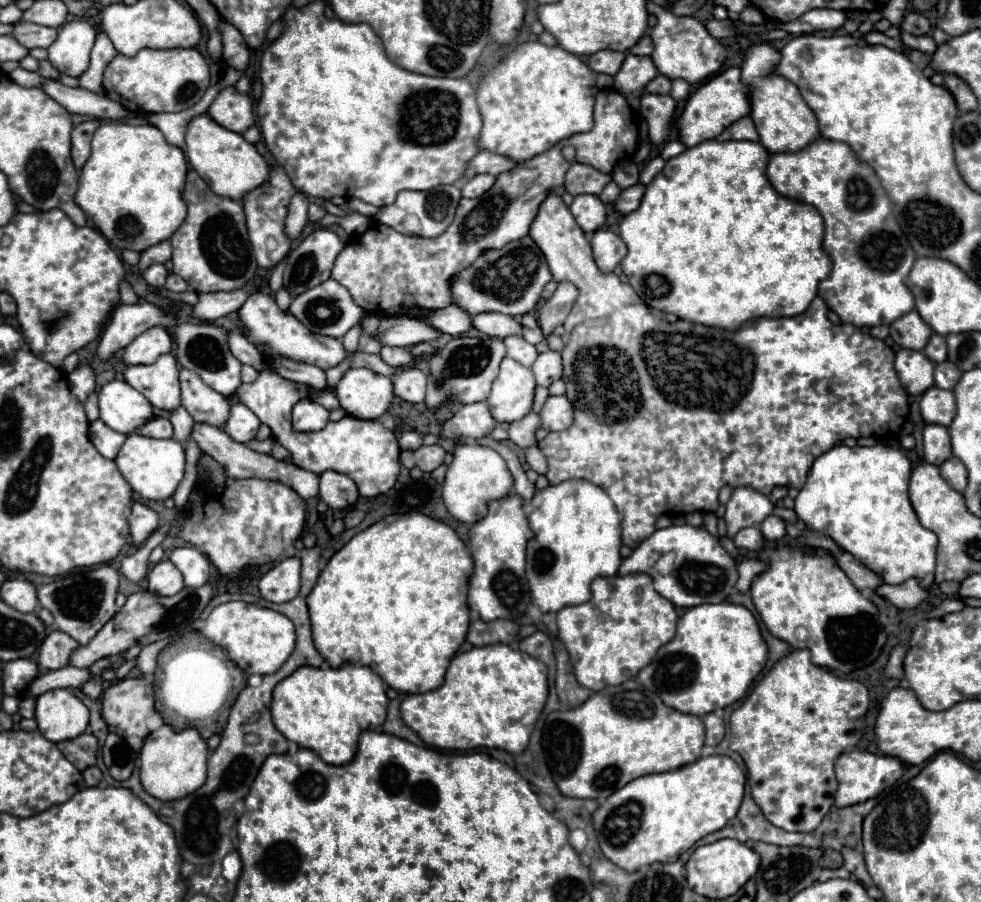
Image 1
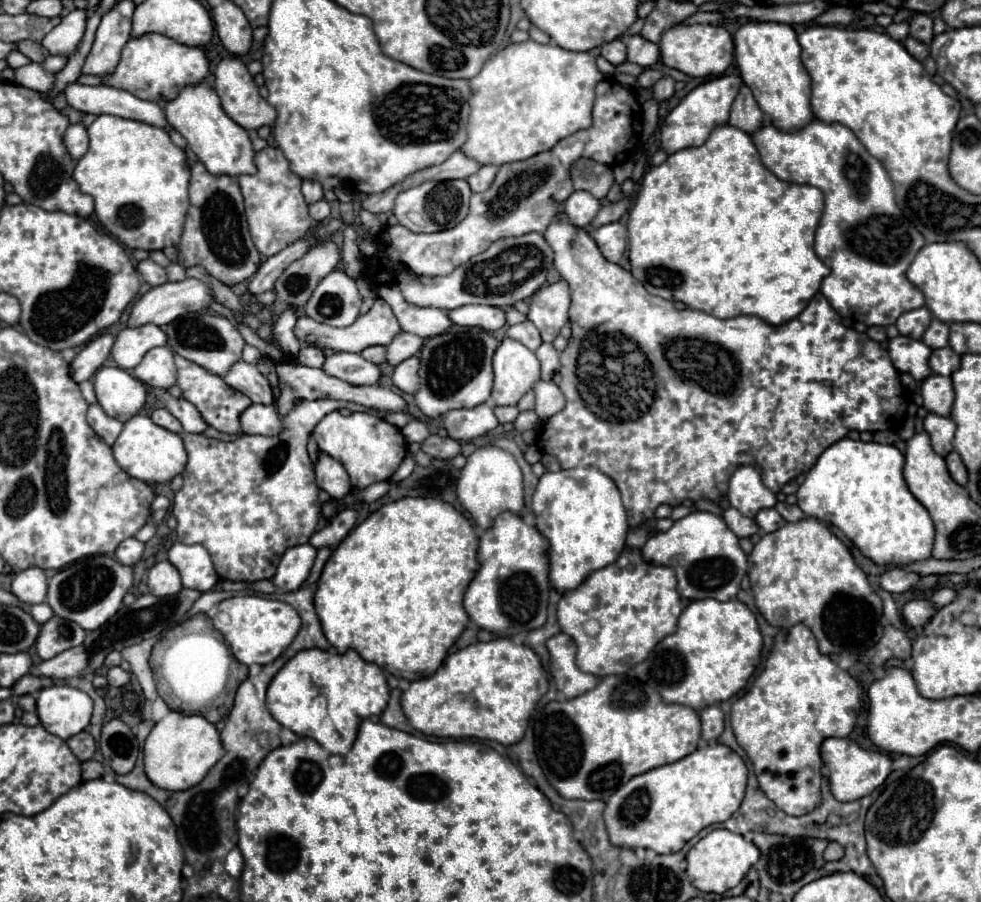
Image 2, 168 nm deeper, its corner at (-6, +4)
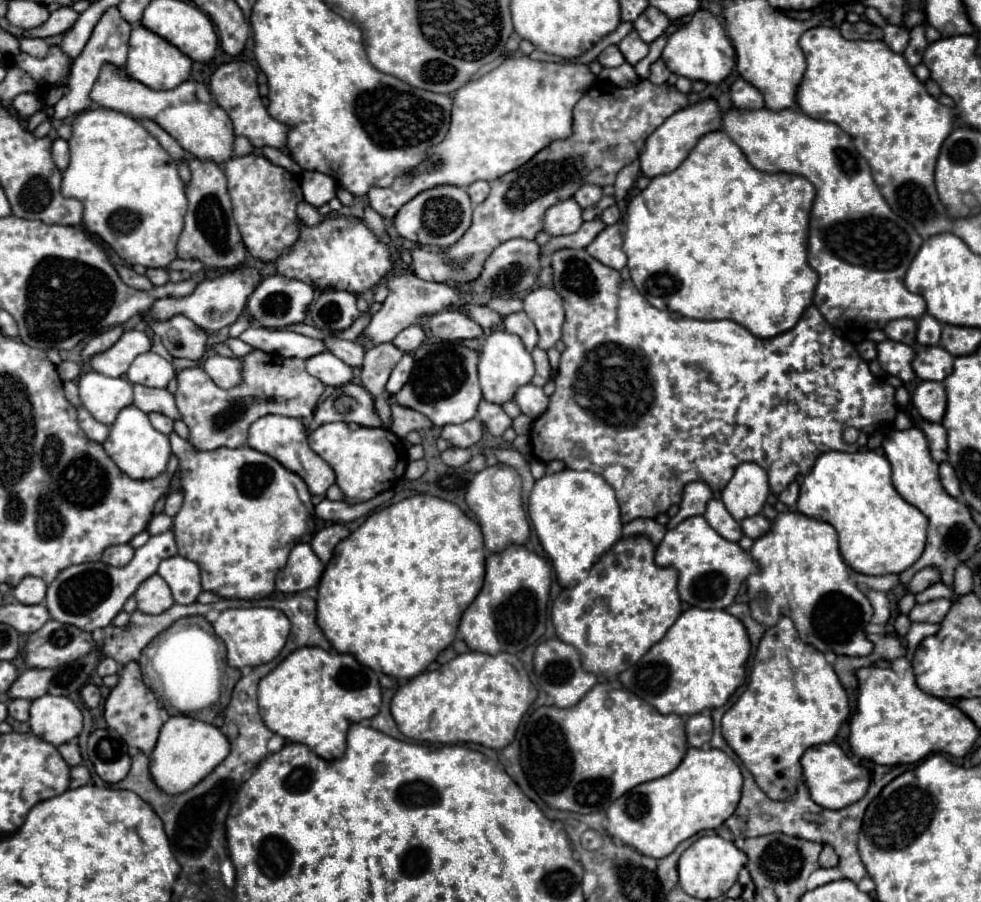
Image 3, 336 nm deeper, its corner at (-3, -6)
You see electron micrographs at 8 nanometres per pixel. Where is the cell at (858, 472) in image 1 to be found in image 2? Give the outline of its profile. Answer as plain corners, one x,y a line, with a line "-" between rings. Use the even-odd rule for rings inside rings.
843,438
831,444
797,490
797,504
809,516
837,526
879,566
913,564
931,558
935,526
903,478
905,456
893,444

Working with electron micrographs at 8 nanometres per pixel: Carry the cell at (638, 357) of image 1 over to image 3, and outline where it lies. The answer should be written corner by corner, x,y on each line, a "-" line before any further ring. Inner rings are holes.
558,250
552,254
552,268
554,268
554,290
564,300
566,310
566,322
562,328
562,342
566,344
566,350
562,352
558,376
556,376
556,392
550,396
550,406
542,416
538,416
532,424
530,438
534,456
538,460
564,460
566,468
572,470
592,470
616,490
616,498
620,504
622,522
630,522
634,518
656,518
658,514
667,513
672,504
680,504
682,490
688,482
702,480
706,482
714,492
722,490
726,482
732,478
734,470
742,462
756,462
768,472
769,486
772,494
780,494
798,475
806,475
812,470
816,458
830,450
844,450
844,452
856,452
860,450
868,436
876,432
878,424
894,422
896,418
896,400
894,400
894,388
892,386
874,386
876,378
872,372
868,374
868,364
860,358
856,348
848,342
838,338
832,332
832,326
822,318
816,306
810,306
804,316
798,320
798,324
774,338
754,338
746,328
738,326
732,320
690,320
690,318
672,318
670,312
654,308
632,284
632,280
622,280
618,270
612,270
598,260
594,260
586,250
-
854,426
860,430
860,438
856,444
846,444
842,438
842,432

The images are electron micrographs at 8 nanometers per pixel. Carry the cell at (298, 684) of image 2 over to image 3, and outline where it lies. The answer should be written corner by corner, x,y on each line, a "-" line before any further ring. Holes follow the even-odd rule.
302,646
288,654
258,684
258,704
266,726
290,740
306,744
324,760
342,758
350,724
378,714
382,702
378,674
356,662
352,654

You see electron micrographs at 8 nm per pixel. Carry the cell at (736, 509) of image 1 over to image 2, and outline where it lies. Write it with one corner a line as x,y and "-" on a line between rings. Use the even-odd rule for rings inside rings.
741,466
731,476
727,498
733,508
749,518
755,518
763,508
773,508
777,502
775,494
763,486
761,472
755,466

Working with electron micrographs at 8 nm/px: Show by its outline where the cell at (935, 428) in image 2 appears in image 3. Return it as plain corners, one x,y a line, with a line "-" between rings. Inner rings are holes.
922,422
920,428
924,430
924,434
926,434
926,438
928,438
932,458
934,458
936,462
944,462
944,460
946,460
946,430
942,430
942,424

